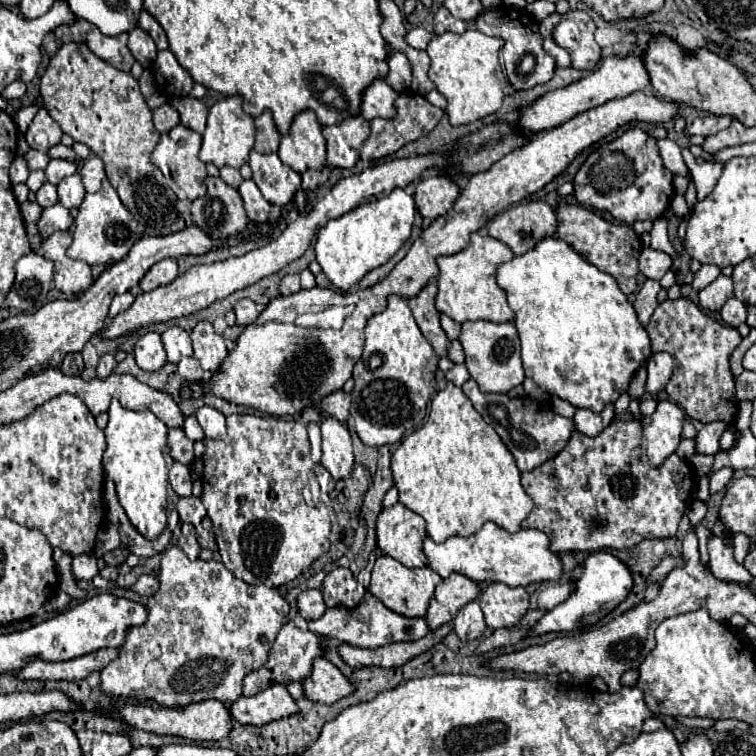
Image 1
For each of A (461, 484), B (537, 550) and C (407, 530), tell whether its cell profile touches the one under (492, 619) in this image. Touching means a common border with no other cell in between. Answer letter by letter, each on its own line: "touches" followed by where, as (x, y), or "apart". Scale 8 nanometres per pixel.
A: apart
B: touches (505, 584)
C: apart

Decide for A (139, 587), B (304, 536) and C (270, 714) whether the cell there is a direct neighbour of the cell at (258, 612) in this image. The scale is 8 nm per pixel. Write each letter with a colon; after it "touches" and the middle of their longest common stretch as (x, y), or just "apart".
A: touches (158, 584)
B: touches (244, 580)
C: touches (235, 700)

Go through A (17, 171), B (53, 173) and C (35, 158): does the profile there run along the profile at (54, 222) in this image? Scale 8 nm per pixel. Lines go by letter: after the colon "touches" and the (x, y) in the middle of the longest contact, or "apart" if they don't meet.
A: apart
B: apart
C: apart

